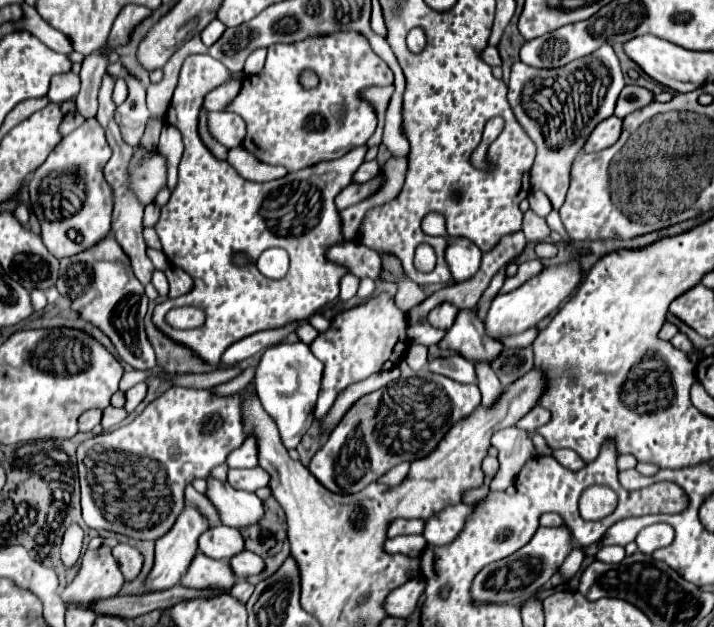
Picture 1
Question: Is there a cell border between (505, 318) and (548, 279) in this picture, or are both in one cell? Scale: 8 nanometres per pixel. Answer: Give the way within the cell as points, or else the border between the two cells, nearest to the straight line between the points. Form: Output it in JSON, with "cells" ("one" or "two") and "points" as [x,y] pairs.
{"cells":"one","points":[[528,295]]}

